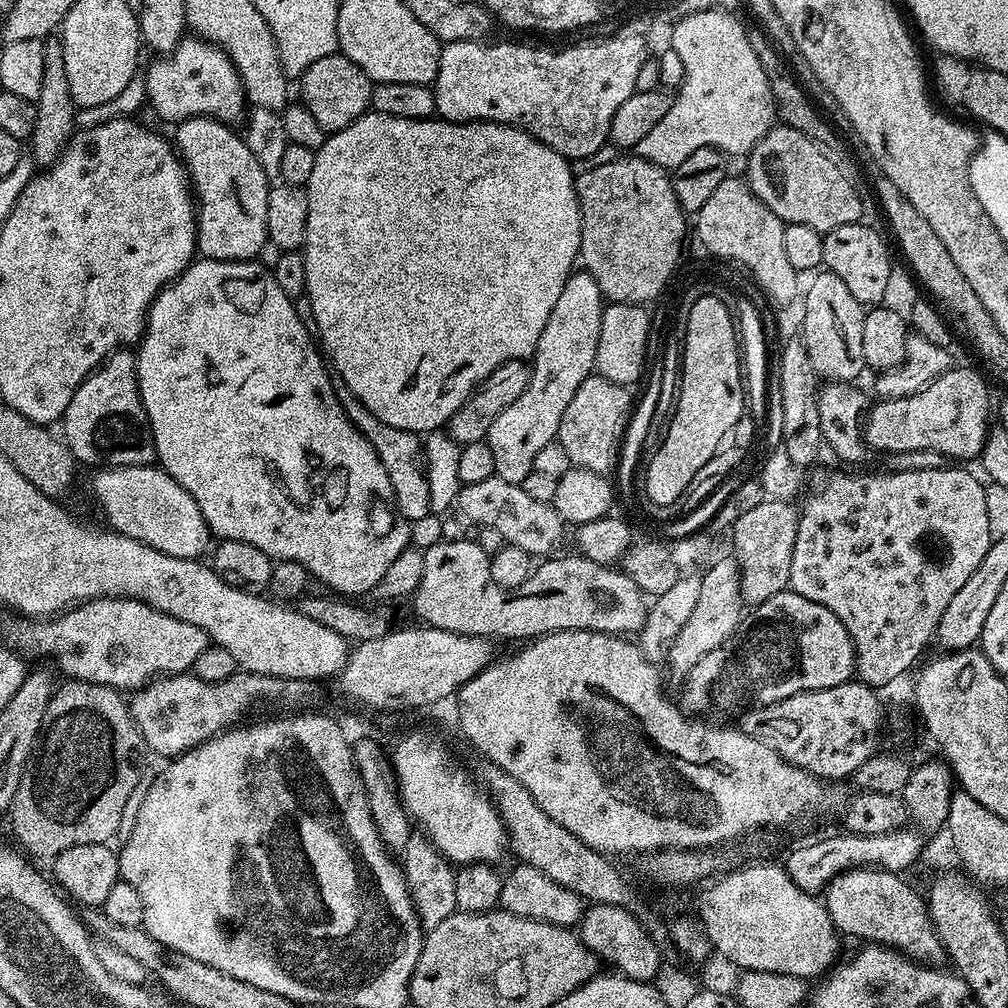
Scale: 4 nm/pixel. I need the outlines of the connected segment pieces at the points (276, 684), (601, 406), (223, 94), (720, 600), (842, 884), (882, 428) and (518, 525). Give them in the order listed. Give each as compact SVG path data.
M237 670L230 678L217 684L202 682L191 674L161 676L135 689L130 696L132 720L142 734L144 747L149 753L163 758L175 758L183 752L197 748L204 740L218 736L233 727L239 716L248 712L251 704L269 696L272 700L284 700L288 704L312 706L320 696L321 685L315 680L279 680L277 676L263 676Z
M598 374L590 375L570 398L570 406L562 414L562 422L556 431L562 450L570 454L570 462L577 468L608 474L619 465L621 441L624 439L634 399L627 387L615 384Z
M185 38L167 58L156 58L144 76L144 92L153 110L171 122L209 116L236 126L246 116L244 86L231 58L216 45L199 38Z
M731 555L722 556L714 566L700 576L698 581L701 584L698 600L694 605L694 610L691 611L690 618L679 631L678 638L673 644L675 651L691 653L688 656L690 664L699 662L703 656L710 654L710 650L724 648L727 640L732 635L735 637L741 627L740 567L736 565L735 559Z
M852 867L829 882L822 892L822 903L837 933L895 948L928 966L939 965L946 956L945 946L932 924L925 897L921 893L919 896L903 878L877 867Z
M953 366L948 372L934 378L920 392L912 393L908 397L894 397L892 399L877 399L876 405L869 407L866 419L862 424L864 442L869 449L876 448L883 454L893 452L930 452L937 457L949 456L952 462L975 461L984 448L988 437L990 421L988 421L988 384L972 368Z
M498 475L486 478L484 482L463 485L458 499L459 506L459 515L465 521L473 520L476 526L497 529L505 545L524 550L532 558L551 557L557 551L555 548L564 540L564 519L551 504L530 498L530 494L526 494L526 490L522 490L518 484L506 482Z

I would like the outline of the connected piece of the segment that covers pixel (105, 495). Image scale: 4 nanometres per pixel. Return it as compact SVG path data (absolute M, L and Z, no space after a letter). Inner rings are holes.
M147 464L146 466L126 466L125 468L101 468L95 473L96 477L92 480L92 496L96 499L96 504L100 507L100 512L104 515L104 520L109 529L113 532L119 532L126 538L134 538L138 542L142 542L146 546L150 546L154 550L158 550L162 554L170 554L170 558L186 558L187 560L195 560L203 557L204 547L210 541L210 533L208 531L208 523L206 518L202 518L202 510L198 510L198 502L194 502L194 498L182 486L178 486L178 482L174 482L174 478L170 478L170 474L166 474L163 468Z

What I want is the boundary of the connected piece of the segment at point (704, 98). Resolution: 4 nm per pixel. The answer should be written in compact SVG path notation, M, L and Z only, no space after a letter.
M722 10L700 12L700 20L704 20L706 24L704 32L710 32L710 36L716 36L716 52L708 52L706 56L704 52L700 52L700 56L692 56L692 52L696 52L692 44L668 44L669 49L676 52L682 61L684 78L670 110L635 146L635 153L644 160L654 162L662 169L673 170L698 149L716 148L730 156L731 154L744 156L775 125L776 103L768 78L754 48L750 46L747 27L744 28L736 16Z

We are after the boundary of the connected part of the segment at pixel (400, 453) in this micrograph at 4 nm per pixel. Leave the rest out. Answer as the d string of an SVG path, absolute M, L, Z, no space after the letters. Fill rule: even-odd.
M328 368L328 377L342 410L350 418L352 425L368 439L370 446L374 446L378 458L382 458L382 466L386 466L386 475L390 477L390 486L394 490L392 500L396 503L397 513L409 522L426 517L431 513L430 487L422 467L421 437L410 430L398 430L398 426L386 426L382 418L374 418L374 414L370 414L370 410L366 410L366 406L362 406L360 399L346 386L346 381L336 368Z

